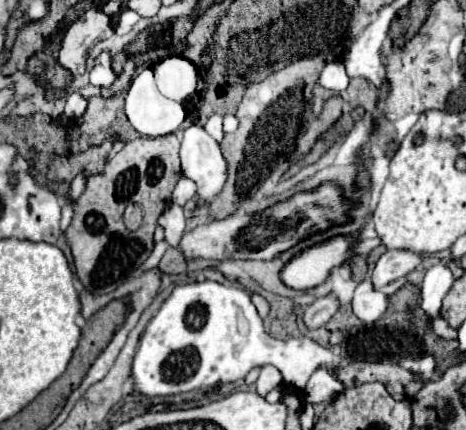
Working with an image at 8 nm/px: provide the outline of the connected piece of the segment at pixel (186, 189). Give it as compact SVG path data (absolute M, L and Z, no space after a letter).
M181 177L179 183L173 189L173 203L177 203L177 205L183 207L187 201L193 199L193 195L195 195L195 183L187 181L185 177Z

